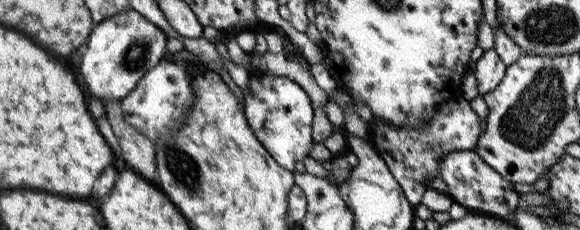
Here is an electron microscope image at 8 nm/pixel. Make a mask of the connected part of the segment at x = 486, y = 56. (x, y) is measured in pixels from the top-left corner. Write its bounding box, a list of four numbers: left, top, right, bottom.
[474,48,507,95]

